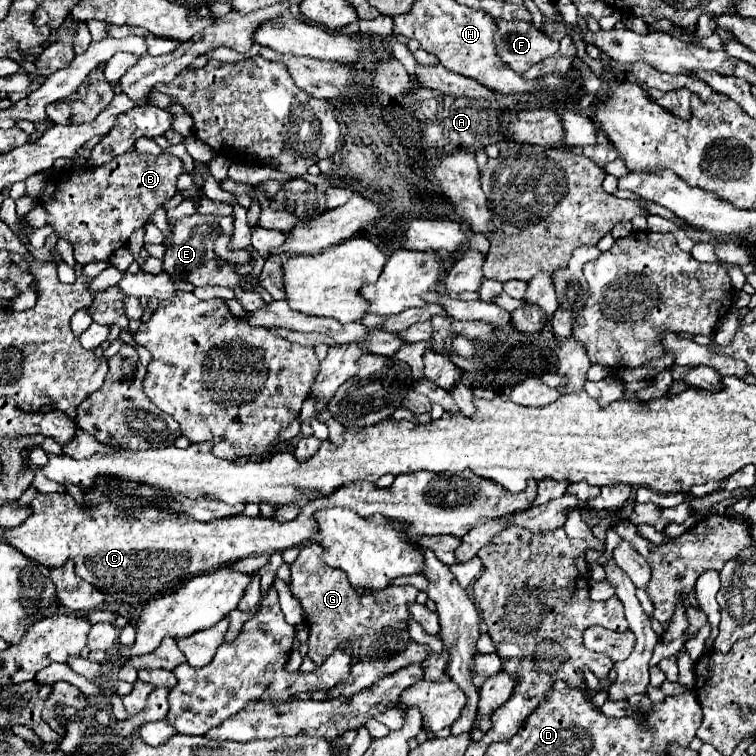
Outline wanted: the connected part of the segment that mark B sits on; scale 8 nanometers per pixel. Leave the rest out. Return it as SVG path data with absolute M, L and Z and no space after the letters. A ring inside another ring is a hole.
M131 146L125 154L115 156L111 162L103 166L77 166L53 172L45 182L45 190L41 190L39 202L47 212L47 226L51 226L59 238L67 240L73 246L75 260L79 264L89 264L93 260L109 260L113 250L121 248L135 228L145 226L149 222L149 216L175 196L175 182L183 172L183 164L177 156L139 154L135 146Z

